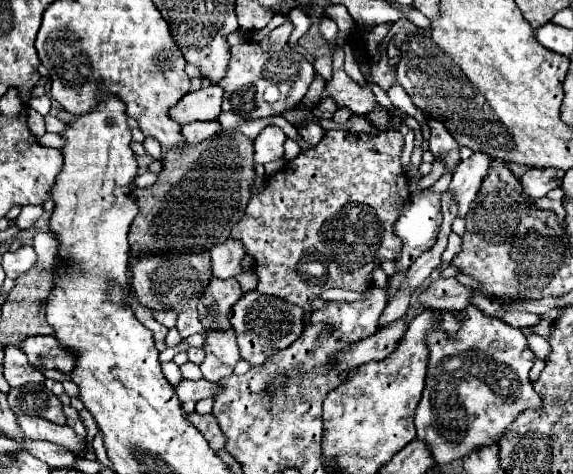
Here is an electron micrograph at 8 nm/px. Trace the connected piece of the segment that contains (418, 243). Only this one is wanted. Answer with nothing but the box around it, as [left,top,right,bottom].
[395,193,441,271]

